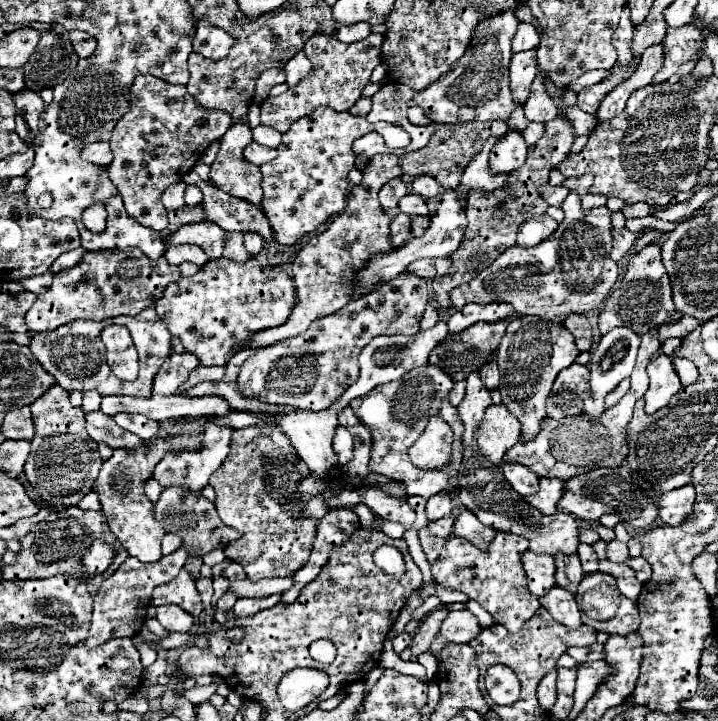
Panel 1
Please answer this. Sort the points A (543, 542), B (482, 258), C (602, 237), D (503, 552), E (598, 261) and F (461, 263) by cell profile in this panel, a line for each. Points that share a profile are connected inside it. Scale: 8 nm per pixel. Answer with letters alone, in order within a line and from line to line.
A
B F
C E
D

